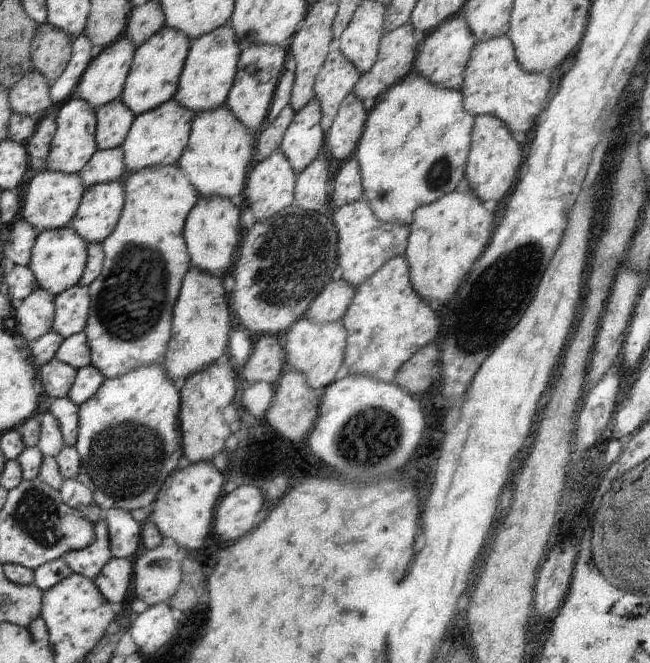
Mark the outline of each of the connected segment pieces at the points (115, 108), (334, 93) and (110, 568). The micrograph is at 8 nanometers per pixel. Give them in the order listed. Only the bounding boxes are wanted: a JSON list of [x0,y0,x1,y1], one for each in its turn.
[[96,100,136,149],[315,48,361,133],[94,557,134,609]]

